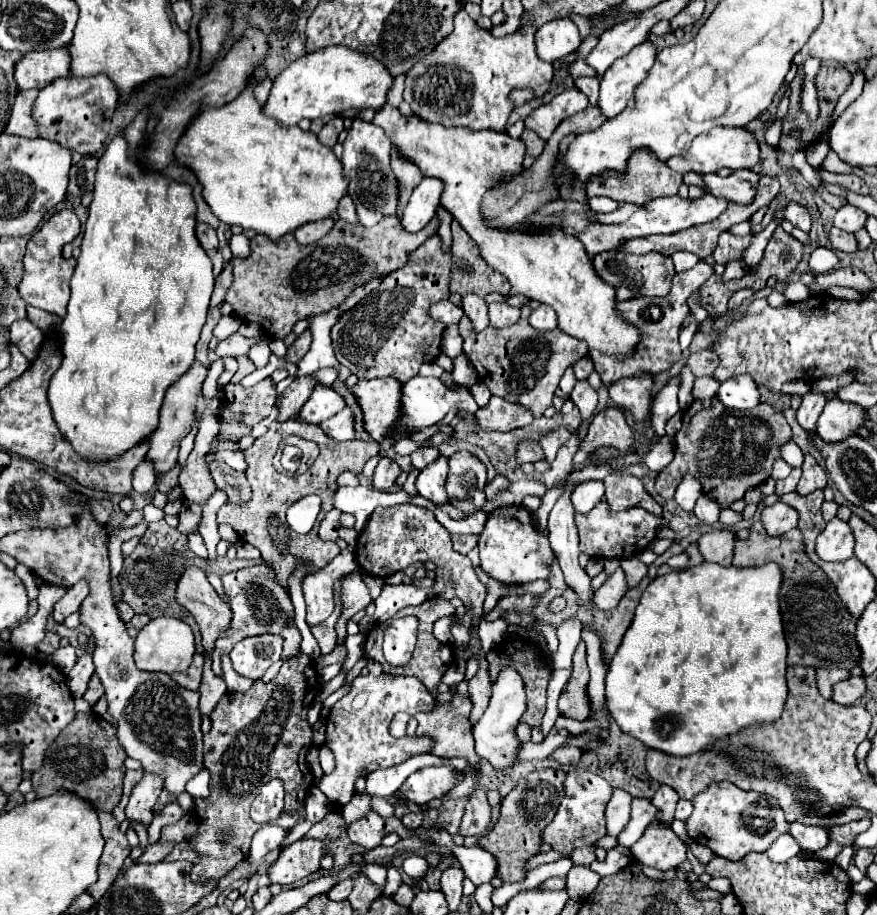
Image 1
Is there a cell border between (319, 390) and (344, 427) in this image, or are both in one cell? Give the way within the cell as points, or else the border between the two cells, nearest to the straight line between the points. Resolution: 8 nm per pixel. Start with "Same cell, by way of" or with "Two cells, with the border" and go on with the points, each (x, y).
Two cells, with the border (319, 424), (332, 418), (340, 411), (343, 411), (344, 407), (347, 407)

